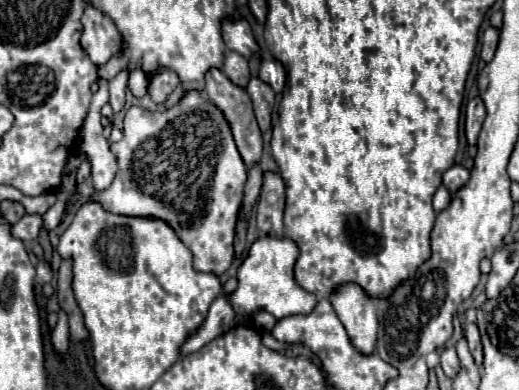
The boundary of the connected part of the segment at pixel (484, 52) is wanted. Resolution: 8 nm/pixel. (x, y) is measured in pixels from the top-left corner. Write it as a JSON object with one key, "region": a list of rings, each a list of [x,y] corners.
{"region":[[[488,27],[488,29],[484,31],[484,37],[482,37],[480,57],[482,57],[486,63],[488,63],[488,61],[492,61],[492,55],[494,55],[496,47],[498,47],[498,29]]]}

